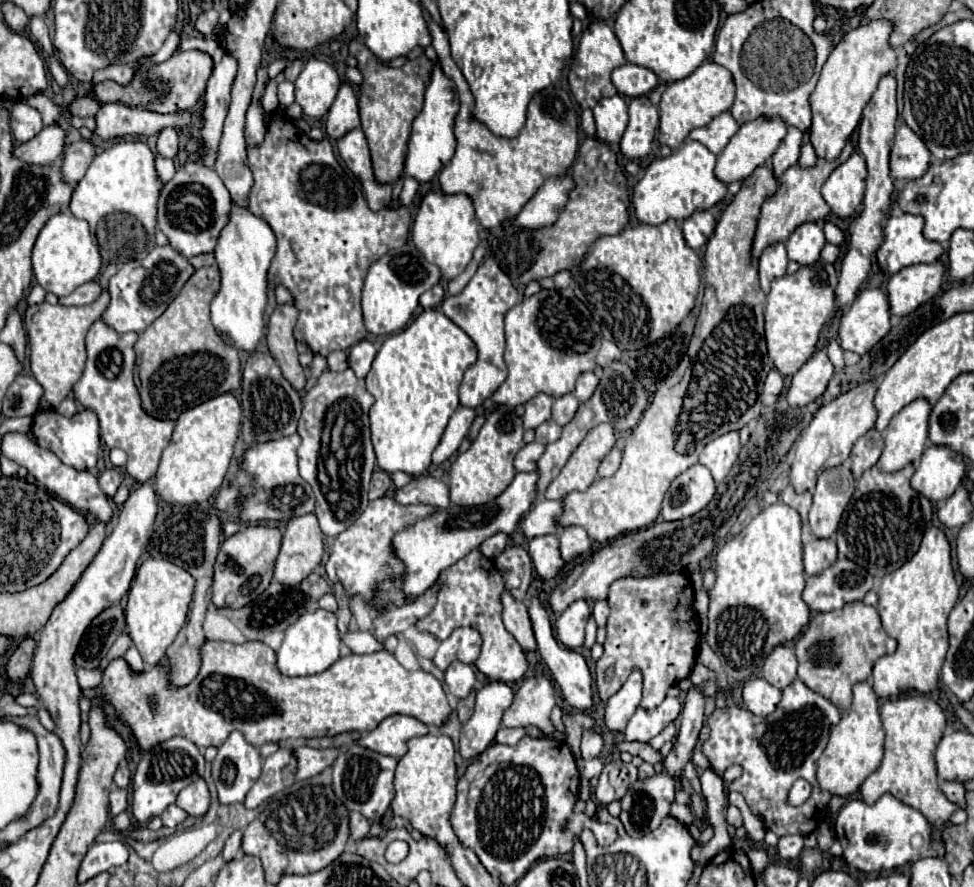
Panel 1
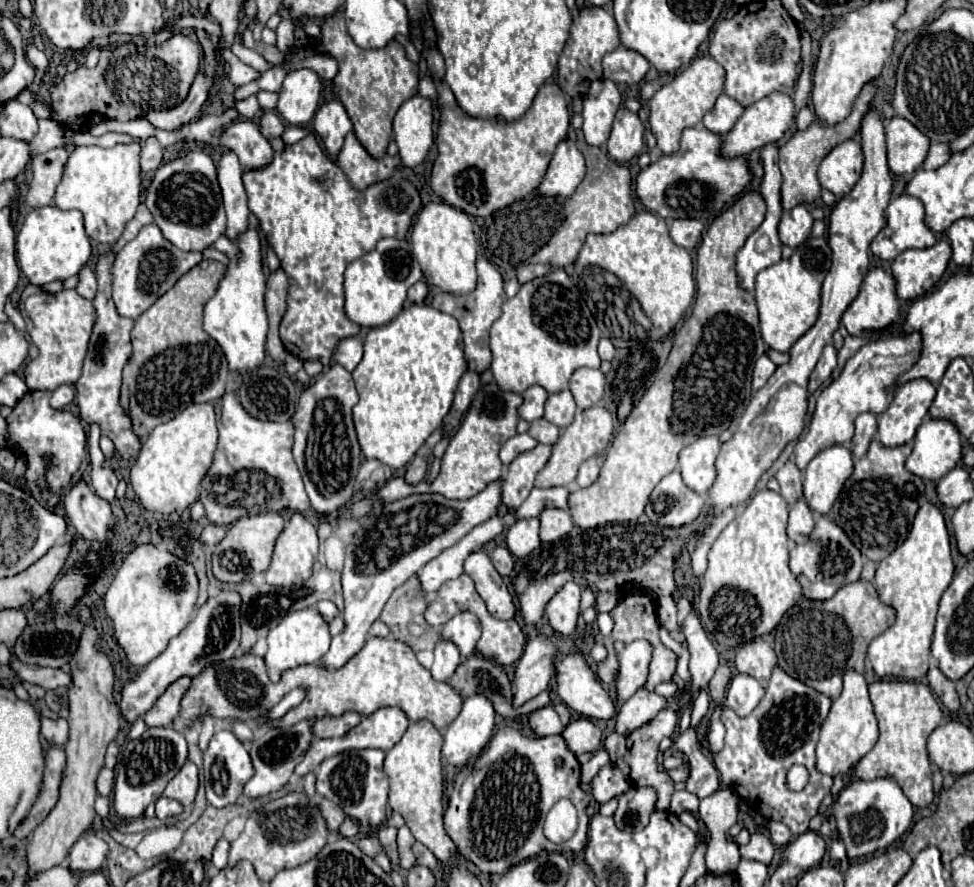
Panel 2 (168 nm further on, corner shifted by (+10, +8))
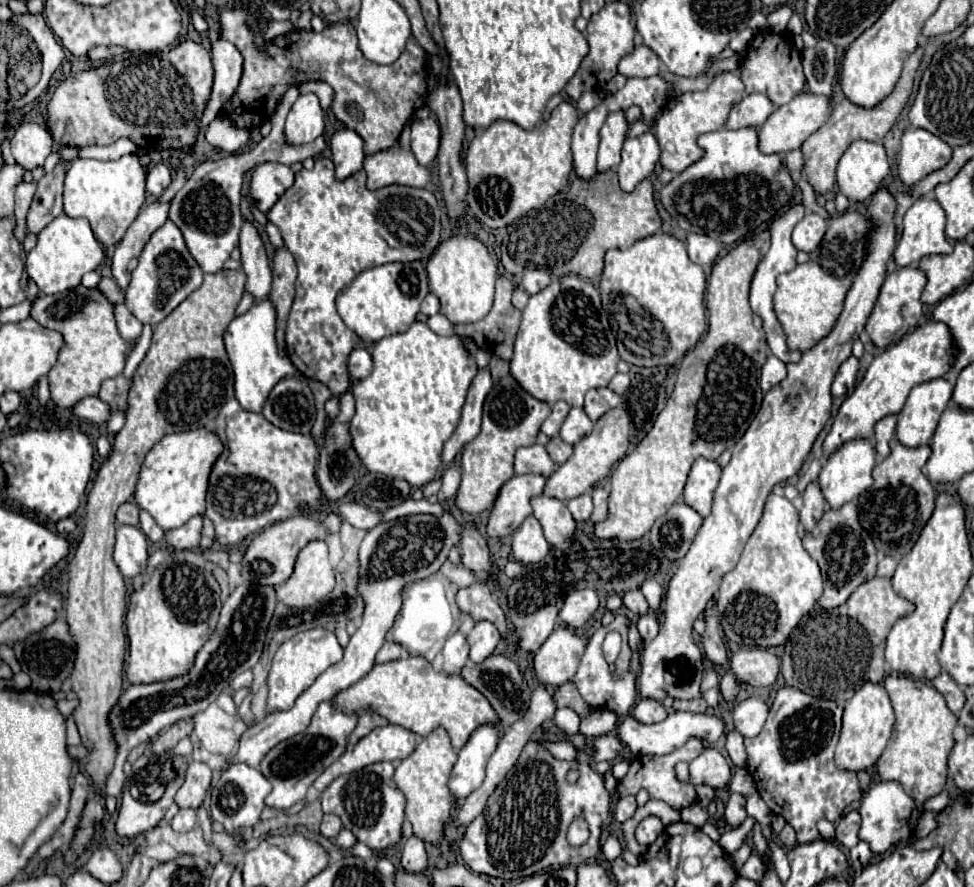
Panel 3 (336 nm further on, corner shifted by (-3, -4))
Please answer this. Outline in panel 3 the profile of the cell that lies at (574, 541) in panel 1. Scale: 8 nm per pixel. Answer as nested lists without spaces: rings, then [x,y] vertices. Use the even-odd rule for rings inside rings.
[[[537,495],[531,499],[531,507],[533,515],[543,527],[545,539],[557,549],[567,549],[575,533],[575,521],[567,509],[567,503],[553,497]]]

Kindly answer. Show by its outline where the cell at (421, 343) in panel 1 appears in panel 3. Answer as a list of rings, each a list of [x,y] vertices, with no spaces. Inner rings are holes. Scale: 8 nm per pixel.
[[[413,321],[403,333],[393,333],[377,341],[373,345],[371,357],[371,375],[351,387],[351,393],[357,401],[355,415],[349,423],[351,445],[367,471],[403,479],[411,487],[423,487],[425,483],[433,481],[443,469],[443,445],[459,423],[459,411],[463,407],[467,387],[471,385],[471,379],[477,371],[475,357],[467,353],[459,337],[441,337],[433,333],[427,323],[419,321]]]

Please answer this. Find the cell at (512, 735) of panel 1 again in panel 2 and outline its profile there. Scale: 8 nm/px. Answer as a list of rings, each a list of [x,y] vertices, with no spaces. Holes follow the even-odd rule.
[[[546,705],[544,709],[532,711],[524,723],[530,723],[530,729],[538,735],[538,737],[546,737],[546,735],[560,735],[564,731],[564,725],[560,723],[556,711],[552,709],[552,705]]]

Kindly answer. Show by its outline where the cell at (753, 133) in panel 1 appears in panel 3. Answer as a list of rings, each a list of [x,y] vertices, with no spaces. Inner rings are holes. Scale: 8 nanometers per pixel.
[[[803,91],[795,95],[789,103],[777,107],[769,115],[767,123],[763,123],[759,129],[759,149],[763,153],[789,153],[793,149],[799,149],[811,133],[815,133],[819,127],[825,125],[831,113],[831,101],[833,97],[829,95],[815,95],[815,93]]]

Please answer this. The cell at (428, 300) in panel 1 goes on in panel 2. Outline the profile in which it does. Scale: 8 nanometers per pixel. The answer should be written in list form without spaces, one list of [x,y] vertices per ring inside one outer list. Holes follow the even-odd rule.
[[[418,281],[408,289],[408,299],[412,303],[422,303],[426,299],[426,295],[428,295],[428,283],[426,281]]]

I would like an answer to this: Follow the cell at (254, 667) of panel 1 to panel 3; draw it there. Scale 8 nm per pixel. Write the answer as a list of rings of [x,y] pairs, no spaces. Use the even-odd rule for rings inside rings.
[[[405,657],[385,665],[373,665],[373,669],[363,679],[341,691],[335,703],[347,713],[379,711],[379,715],[389,719],[389,723],[401,725],[421,737],[429,735],[437,727],[443,727],[449,733],[451,745],[455,749],[461,749],[477,727],[485,723],[499,725],[497,711],[481,691],[471,687],[459,675],[433,671],[431,663],[423,657]]]

